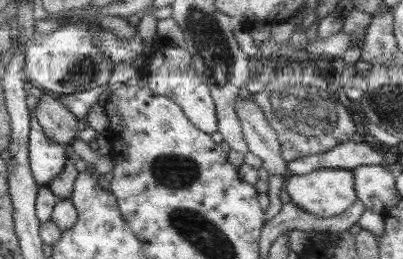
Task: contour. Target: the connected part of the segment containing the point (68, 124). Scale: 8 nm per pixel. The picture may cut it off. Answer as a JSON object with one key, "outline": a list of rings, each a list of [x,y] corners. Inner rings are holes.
{"outline":[[[44,92],[34,110],[45,134],[59,144],[70,146],[77,138],[82,122],[57,97]]]}

